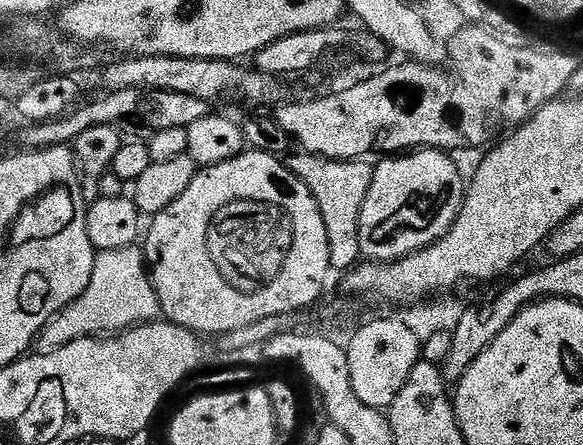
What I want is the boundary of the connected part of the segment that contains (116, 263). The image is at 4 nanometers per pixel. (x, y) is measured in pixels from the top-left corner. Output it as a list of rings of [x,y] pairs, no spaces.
[[[140,246],[122,251],[103,251],[94,258],[93,276],[87,289],[71,305],[67,305],[44,327],[35,344],[38,352],[54,351],[71,341],[90,337],[108,337],[131,327],[152,322],[160,316],[158,295],[148,273]]]

